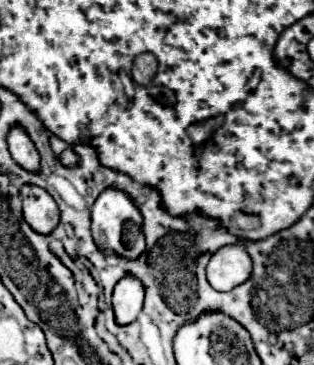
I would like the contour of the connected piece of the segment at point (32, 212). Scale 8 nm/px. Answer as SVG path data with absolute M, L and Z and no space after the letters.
M39 185L21 187L25 221L37 233L49 233L59 223L59 207L55 199Z

